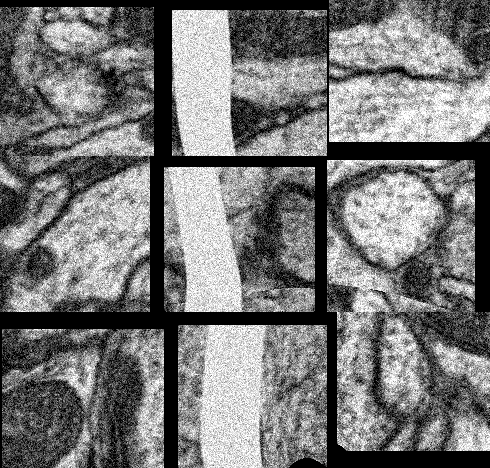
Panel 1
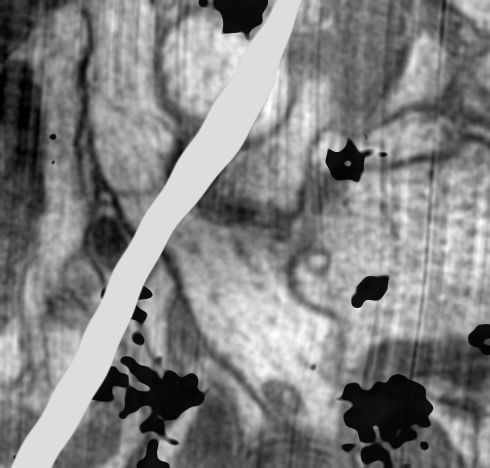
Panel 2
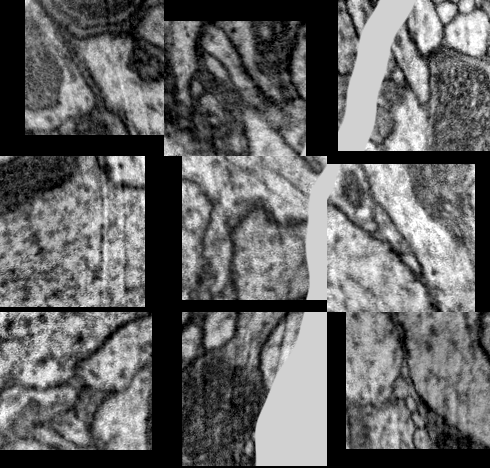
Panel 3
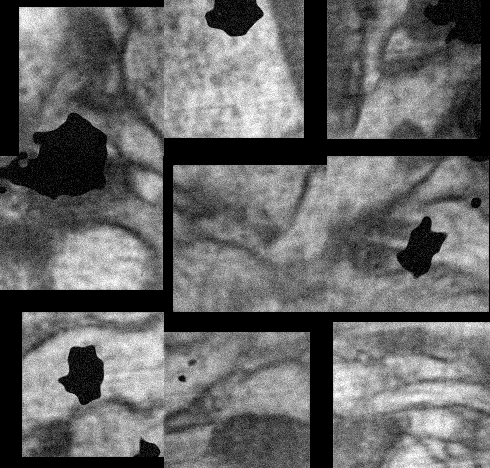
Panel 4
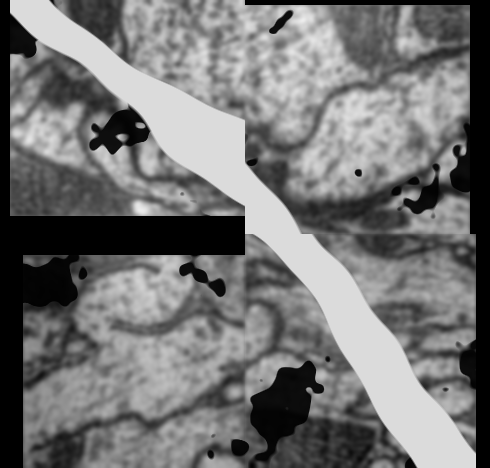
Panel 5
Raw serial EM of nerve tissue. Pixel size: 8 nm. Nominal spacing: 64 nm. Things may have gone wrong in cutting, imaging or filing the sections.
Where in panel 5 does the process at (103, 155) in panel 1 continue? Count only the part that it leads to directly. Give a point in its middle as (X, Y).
(255, 334)

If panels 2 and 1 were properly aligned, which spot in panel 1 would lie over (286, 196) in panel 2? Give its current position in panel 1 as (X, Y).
(288, 260)

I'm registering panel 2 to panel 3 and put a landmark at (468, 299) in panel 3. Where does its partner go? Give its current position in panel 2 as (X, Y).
(51, 98)

